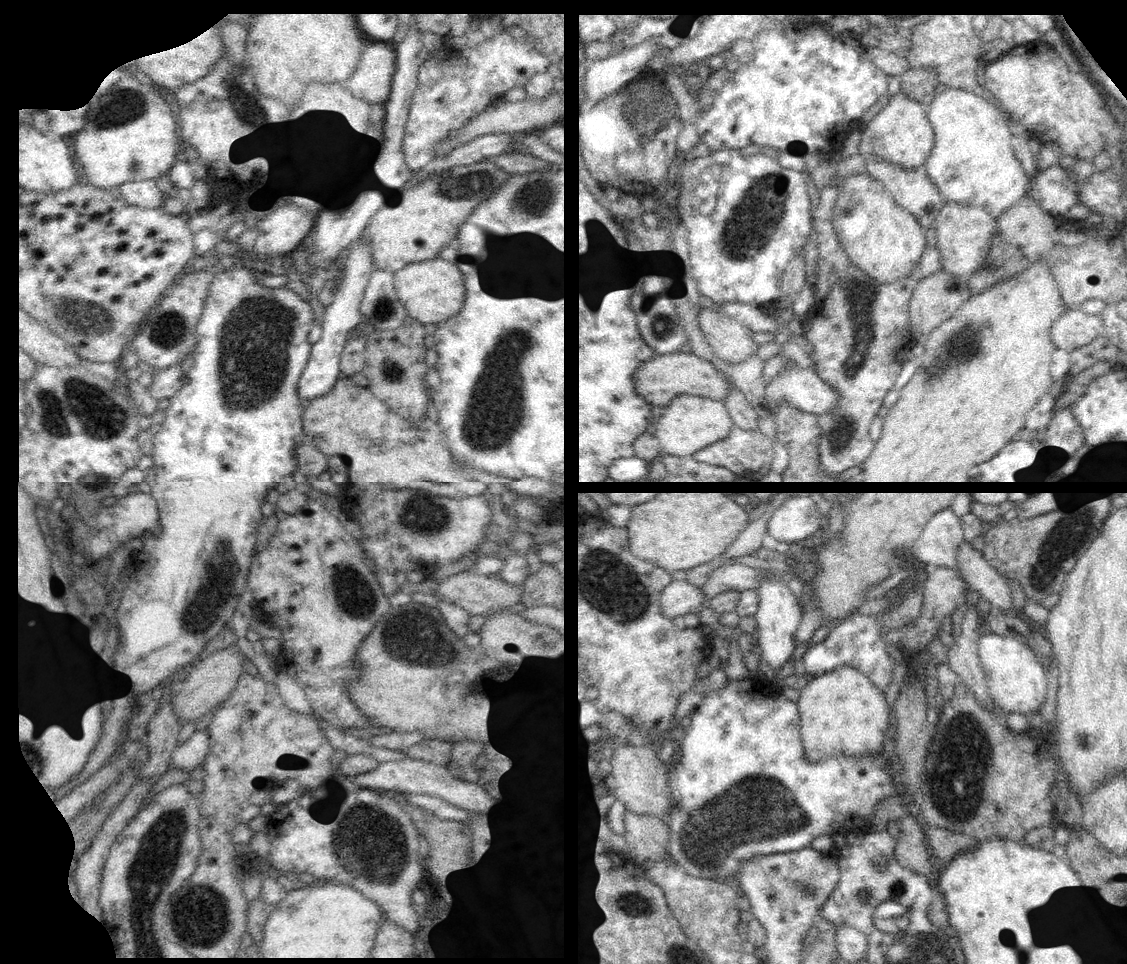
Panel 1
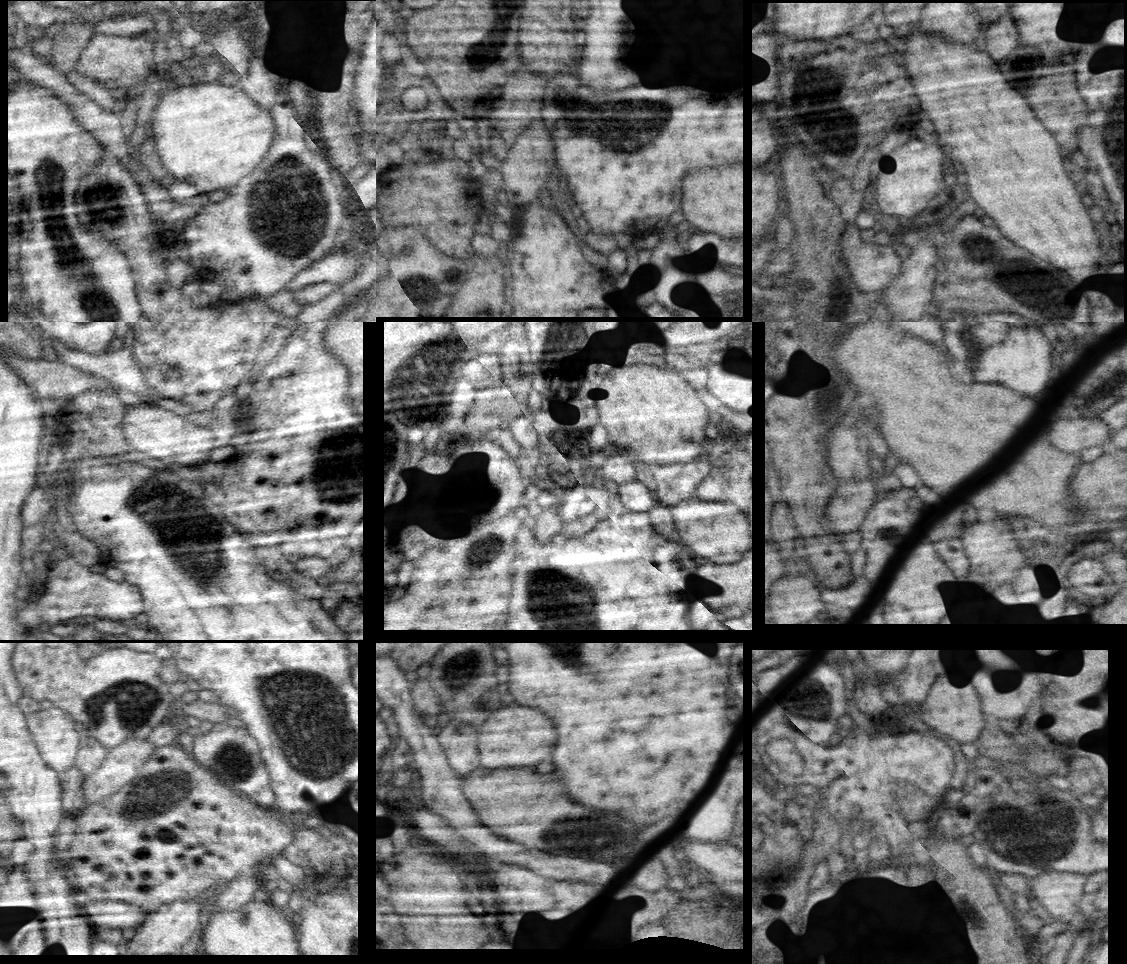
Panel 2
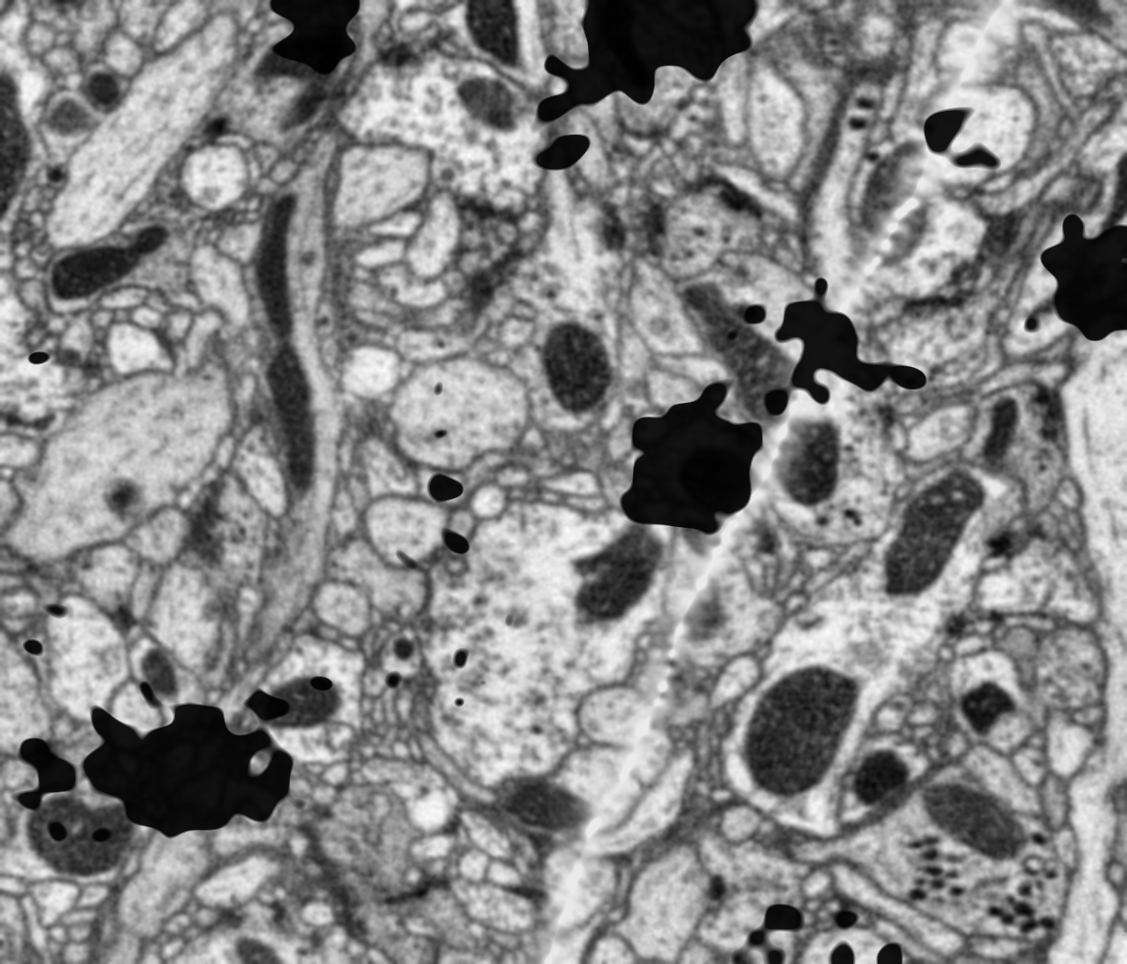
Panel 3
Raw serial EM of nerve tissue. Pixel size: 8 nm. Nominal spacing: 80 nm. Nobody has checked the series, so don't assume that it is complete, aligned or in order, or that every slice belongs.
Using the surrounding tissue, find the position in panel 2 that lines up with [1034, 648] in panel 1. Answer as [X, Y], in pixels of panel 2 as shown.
[943, 187]

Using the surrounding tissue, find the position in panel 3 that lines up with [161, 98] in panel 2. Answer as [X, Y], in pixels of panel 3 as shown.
[1038, 97]

